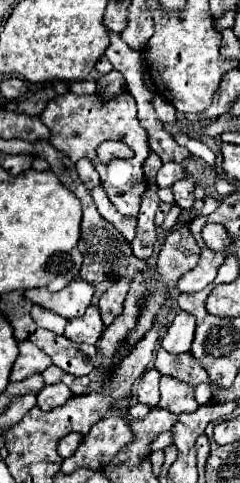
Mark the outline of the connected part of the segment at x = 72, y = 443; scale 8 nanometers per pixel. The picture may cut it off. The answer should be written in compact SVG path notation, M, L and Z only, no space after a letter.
M77 432L67 434L67 436L59 442L59 454L61 454L63 458L69 458L71 454L75 454L75 450L79 448L81 442L83 442L83 434L77 434Z

